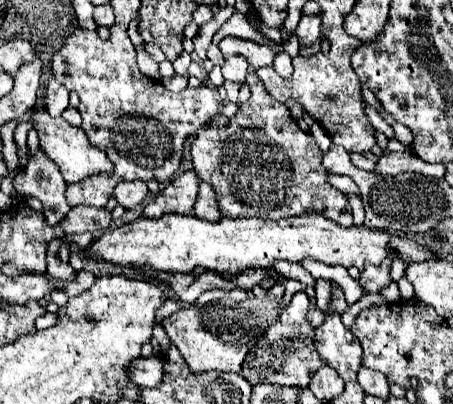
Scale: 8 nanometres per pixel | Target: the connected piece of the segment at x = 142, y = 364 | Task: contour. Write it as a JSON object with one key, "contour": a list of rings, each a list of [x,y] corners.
{"contour":[[[159,356],[133,360],[129,372],[129,378],[141,388],[157,388],[163,382],[163,362]]]}

